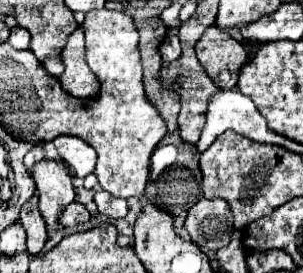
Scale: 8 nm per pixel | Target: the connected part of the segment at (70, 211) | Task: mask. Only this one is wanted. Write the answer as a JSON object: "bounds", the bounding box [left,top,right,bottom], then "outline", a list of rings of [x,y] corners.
{"bounds":[59,201,89,227],"outline":[[[73,201],[71,205],[67,205],[65,207],[65,211],[61,211],[61,217],[59,217],[59,223],[63,225],[63,227],[75,227],[75,225],[79,225],[79,223],[85,223],[85,221],[89,221],[89,211],[81,205],[81,203],[77,203],[77,201]]]}

